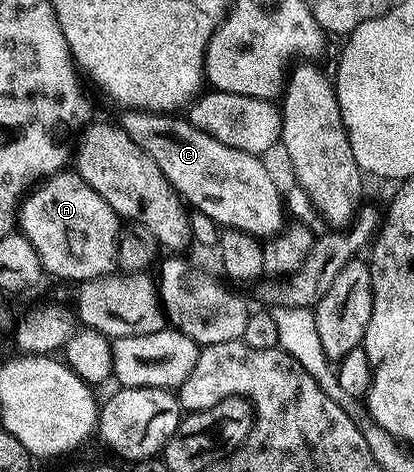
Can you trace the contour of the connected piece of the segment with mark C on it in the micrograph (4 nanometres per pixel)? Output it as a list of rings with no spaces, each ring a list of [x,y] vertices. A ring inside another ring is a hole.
[[[139,111],[128,116],[121,123],[122,131],[157,161],[161,173],[165,173],[181,200],[205,213],[205,217],[218,223],[220,228],[269,237],[284,222],[279,191],[260,156],[221,145],[221,141],[209,137],[186,118],[175,119],[179,117],[154,111]]]

